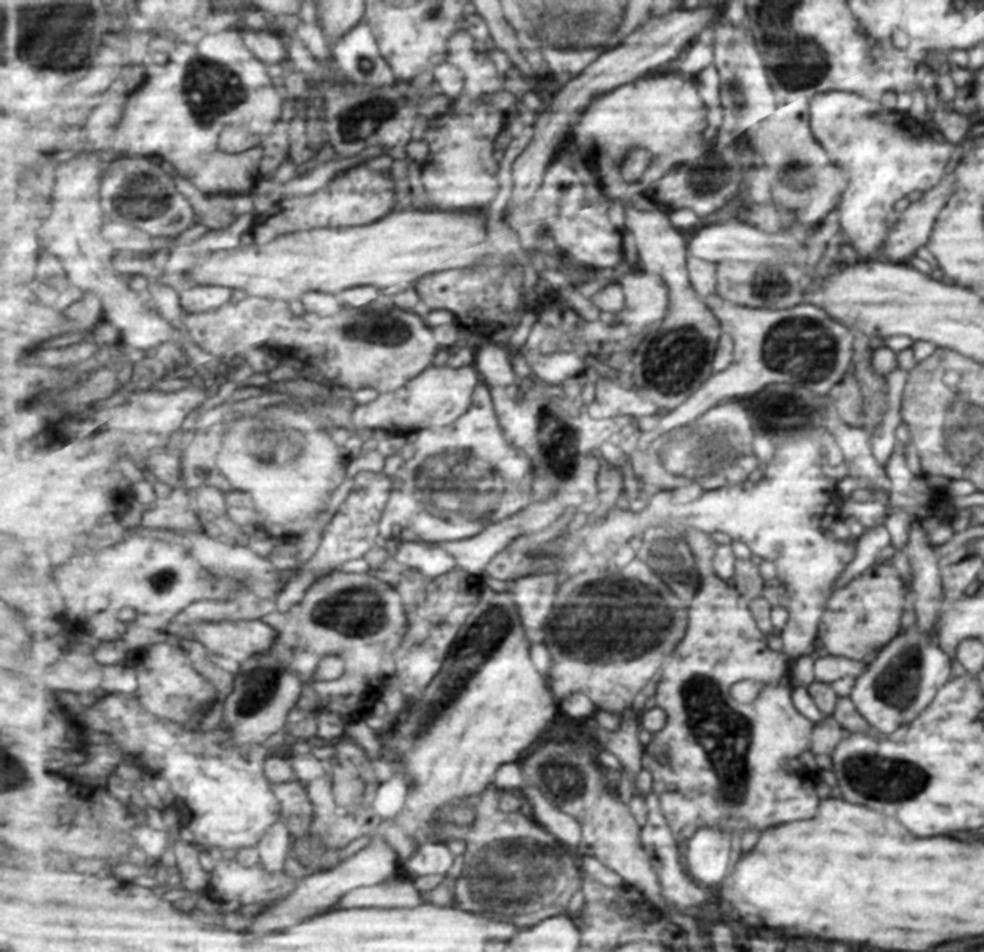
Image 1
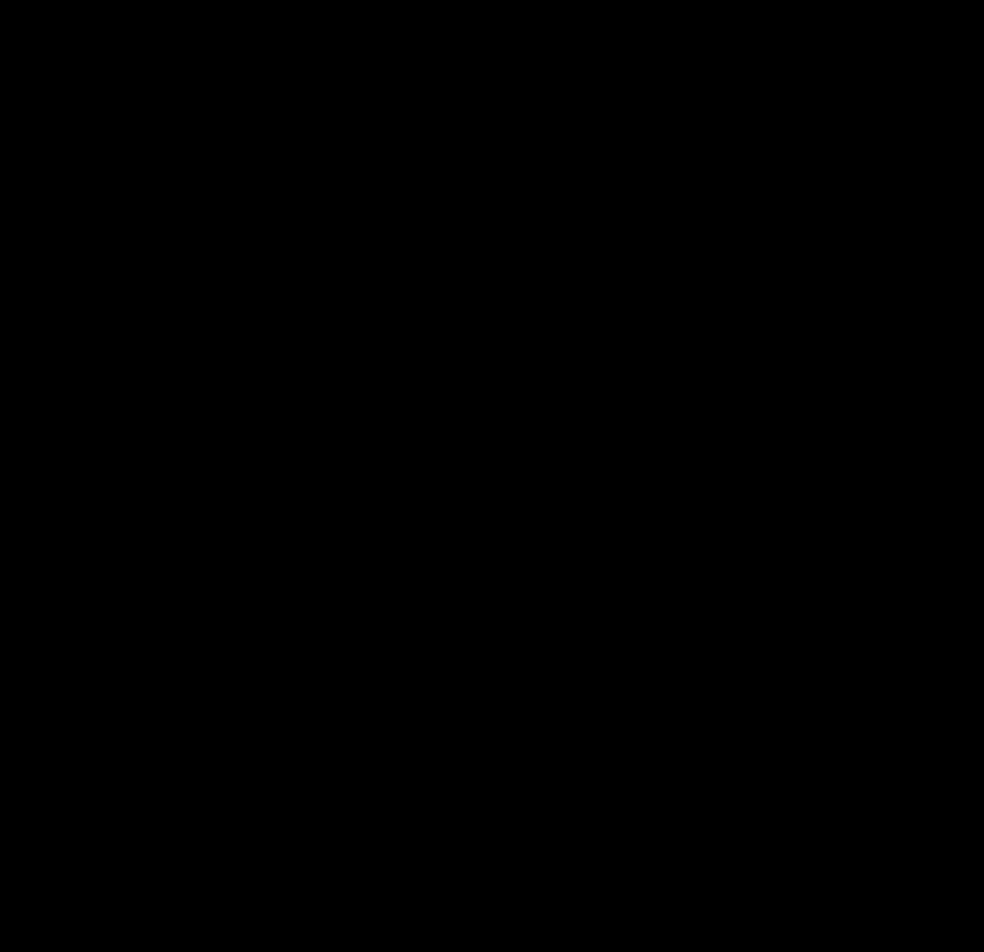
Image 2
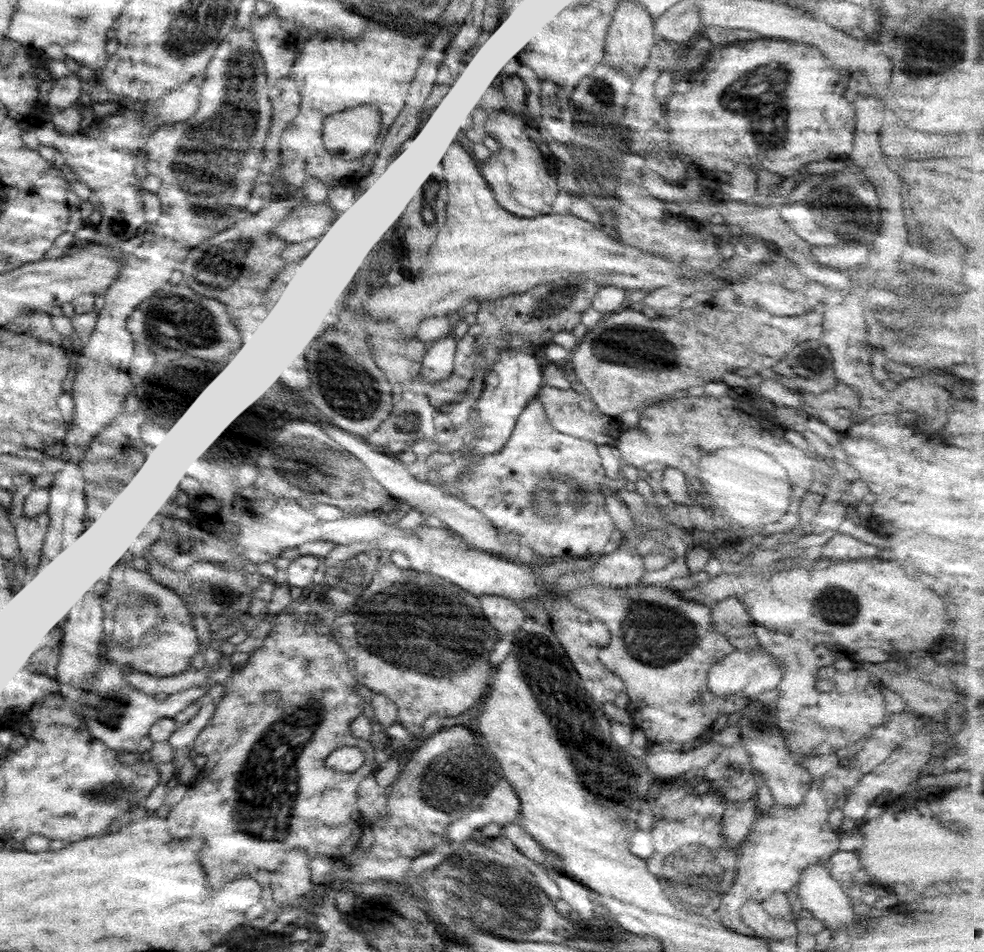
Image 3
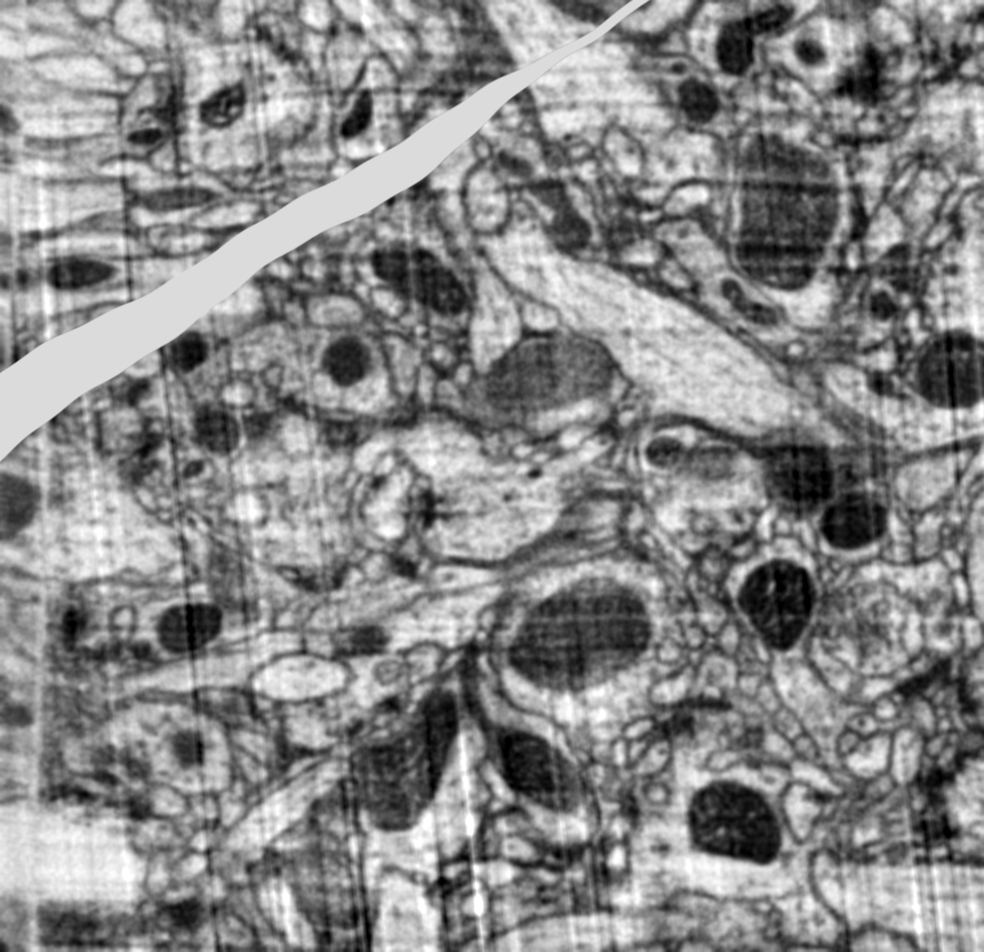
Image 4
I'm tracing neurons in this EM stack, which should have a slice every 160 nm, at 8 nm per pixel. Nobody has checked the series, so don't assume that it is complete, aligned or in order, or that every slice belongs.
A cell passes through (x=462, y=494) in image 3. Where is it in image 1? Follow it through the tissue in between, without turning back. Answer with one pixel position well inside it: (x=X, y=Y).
(x=465, y=476)

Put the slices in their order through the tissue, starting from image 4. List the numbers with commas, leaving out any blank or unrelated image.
4, 3, 1

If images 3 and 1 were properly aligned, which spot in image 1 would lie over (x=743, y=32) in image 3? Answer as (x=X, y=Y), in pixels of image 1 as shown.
(x=228, y=22)

